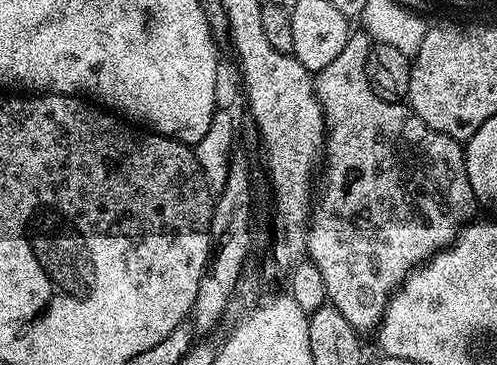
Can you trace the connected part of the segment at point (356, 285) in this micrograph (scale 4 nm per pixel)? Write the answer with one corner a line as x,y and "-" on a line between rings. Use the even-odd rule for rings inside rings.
363,32
349,33
346,40
346,48
338,52
338,57
326,68
315,71
314,85
316,87
316,98
324,108
324,120
326,123
326,153
322,158
322,174
324,170
324,187
319,187
318,197
310,211
308,224
308,244
306,247
307,261
316,265
316,270
322,276
322,284
326,284
328,302
346,320
350,322
357,332
375,331
379,326
386,304
392,298
392,294
400,285
407,280
409,274
417,266
424,265
429,258
433,258
438,251
451,246
452,241
457,238
461,230
473,221
475,210
478,210
476,194
470,188
470,176
466,176
466,160
464,159
464,146
450,136
446,136
437,130
431,130
421,118
413,112
412,107
404,102
387,102
377,96
370,88
370,80
366,76
366,60
370,56
370,48
373,41

